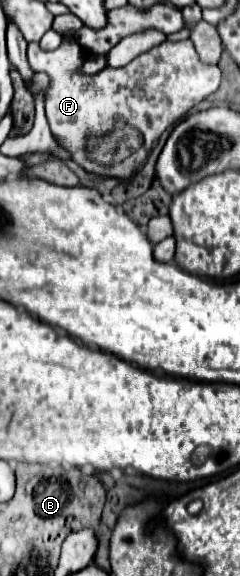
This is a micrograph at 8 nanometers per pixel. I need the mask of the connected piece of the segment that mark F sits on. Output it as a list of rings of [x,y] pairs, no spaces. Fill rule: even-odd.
[[[200,21],[194,27],[190,39],[164,41],[158,47],[132,59],[128,65],[116,69],[106,67],[96,75],[80,73],[80,67],[86,61],[86,53],[74,39],[64,39],[60,49],[56,51],[42,51],[38,43],[28,45],[31,69],[34,72],[42,72],[34,75],[34,87],[30,87],[30,91],[36,95],[40,89],[48,87],[46,119],[50,123],[52,135],[58,139],[60,147],[70,153],[70,159],[74,163],[78,163],[84,171],[94,173],[98,177],[112,177],[128,183],[140,171],[142,163],[152,151],[154,141],[158,141],[160,135],[178,119],[182,119],[194,105],[198,105],[204,97],[212,95],[218,89],[220,69],[218,65],[208,65],[208,63],[218,63],[222,53],[222,43],[216,27],[212,27],[206,21]],[[44,73],[50,77],[50,85]],[[118,121],[132,123],[142,133],[144,145],[120,165],[112,165],[112,167],[94,165],[92,161],[86,159],[84,153],[86,137],[92,133],[100,133],[100,135],[110,133]]]

